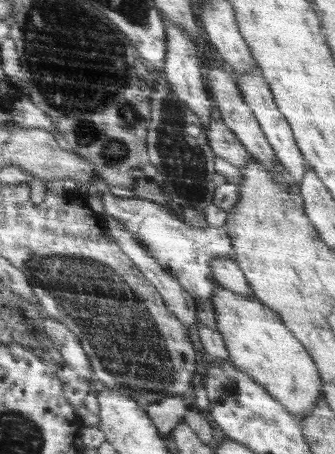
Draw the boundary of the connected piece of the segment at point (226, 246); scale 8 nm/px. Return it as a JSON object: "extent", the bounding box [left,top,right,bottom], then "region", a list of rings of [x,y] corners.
{"extent":[103,189,233,298],"region":[[[109,189],[103,190],[103,203],[107,216],[123,222],[143,246],[149,246],[149,252],[161,262],[169,274],[173,274],[179,282],[196,298],[211,298],[215,288],[220,286],[213,277],[211,262],[215,258],[233,259],[233,247],[229,233],[223,227],[196,227],[181,220],[169,212],[169,206],[162,205],[141,197],[123,198],[115,196]]]}

